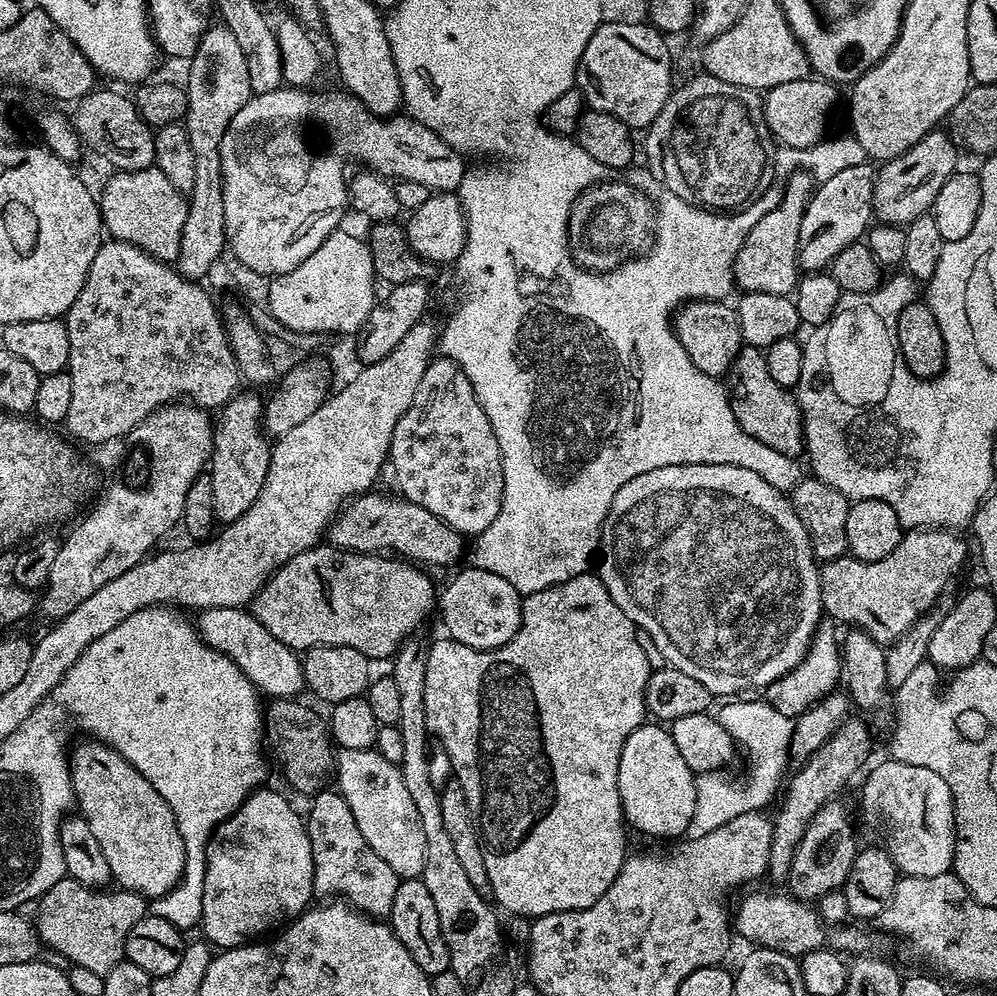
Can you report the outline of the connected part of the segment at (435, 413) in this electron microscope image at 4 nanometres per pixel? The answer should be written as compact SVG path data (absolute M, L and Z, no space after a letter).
M436 358L429 363L426 374L422 374L422 382L418 382L410 410L406 410L406 414L398 418L398 426L394 426L388 460L400 487L399 495L414 502L417 508L430 510L430 514L442 518L442 522L458 530L461 536L475 538L494 522L494 518L498 518L504 489L498 438L494 438L494 426L490 426L490 418L486 418L486 410L482 410L474 386L470 386L470 378L466 378L454 361Z

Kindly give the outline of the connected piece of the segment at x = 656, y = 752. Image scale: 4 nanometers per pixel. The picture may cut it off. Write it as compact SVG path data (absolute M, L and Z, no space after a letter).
M645 722L626 738L618 762L618 794L625 821L644 836L668 840L671 836L683 837L683 832L691 829L696 781L667 727Z

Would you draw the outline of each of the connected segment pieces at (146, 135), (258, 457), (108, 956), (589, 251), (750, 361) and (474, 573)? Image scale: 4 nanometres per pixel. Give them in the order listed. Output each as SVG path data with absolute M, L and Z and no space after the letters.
M97 86L88 92L83 98L75 101L73 112L70 112L70 119L76 132L80 135L81 145L85 149L88 148L92 152L97 152L104 160L109 160L113 165L113 169L121 172L137 172L143 168L151 168L156 163L156 155L154 154L154 129L151 124L141 118L136 109L135 103L131 99L128 100L120 92L115 92L115 87Z
M243 392L219 409L214 420L210 475L214 486L214 514L221 525L246 514L266 482L270 440L262 423L265 401L259 400L252 392Z
M60 880L40 897L35 905L34 927L41 945L61 952L72 964L102 978L125 959L126 934L134 922L149 915L149 901L139 892L87 888L77 880Z
M601 182L585 188L572 203L572 213L568 219L568 247L576 263L590 272L608 272L626 260L639 257L650 244L654 216L649 201L635 187L632 189L624 184L608 183Z
M741 347L726 380L730 385L728 401L734 410L734 418L738 418L738 426L742 426L750 438L758 438L762 446L770 446L770 450L778 450L778 454L799 457L805 451L804 416L800 404L789 389L778 386L778 382L770 378L761 349Z
M461 567L461 572L445 588L439 589L438 616L440 612L440 620L448 631L445 632L447 639L485 652L488 648L497 648L514 638L524 613L522 597L518 590L514 590L514 586L510 586L510 582L506 582L506 578L490 574L490 570L467 567Z

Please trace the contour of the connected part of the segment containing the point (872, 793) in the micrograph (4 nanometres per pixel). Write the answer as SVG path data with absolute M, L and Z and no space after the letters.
M891 758L874 764L867 769L860 808L865 818L880 828L897 869L904 876L918 878L934 878L934 874L949 871L956 845L956 811L950 786L934 770L926 770L926 766L910 766Z

